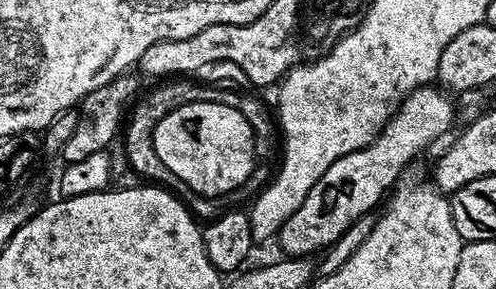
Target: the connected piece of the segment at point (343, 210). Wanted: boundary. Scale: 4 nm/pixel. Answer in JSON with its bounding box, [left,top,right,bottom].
[277,86,455,258]

